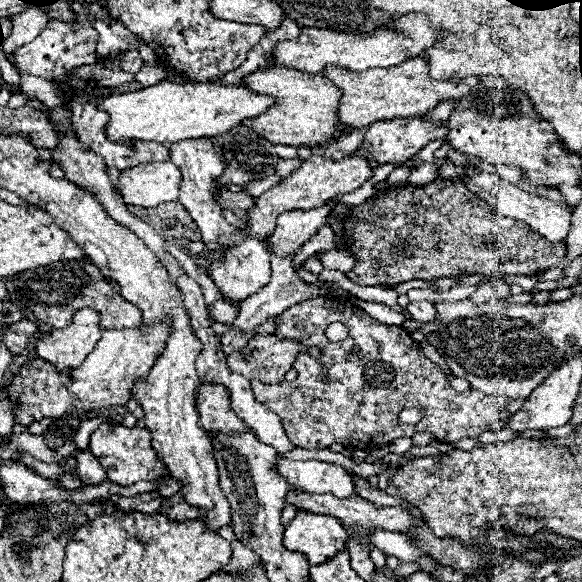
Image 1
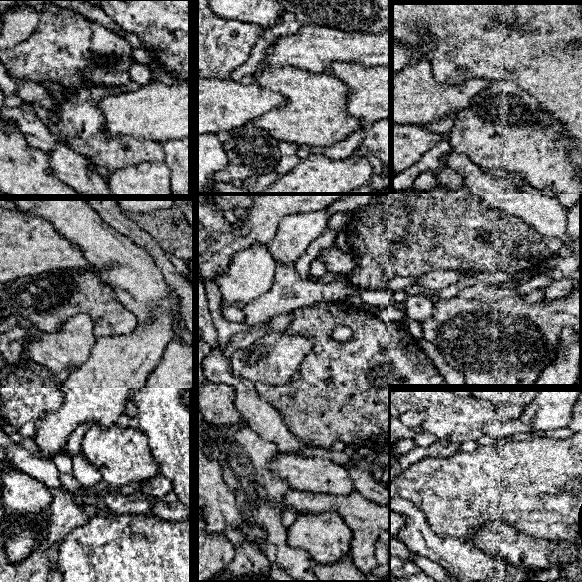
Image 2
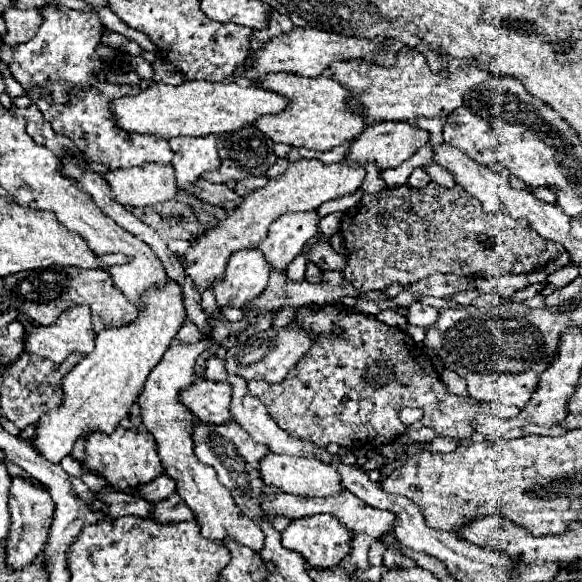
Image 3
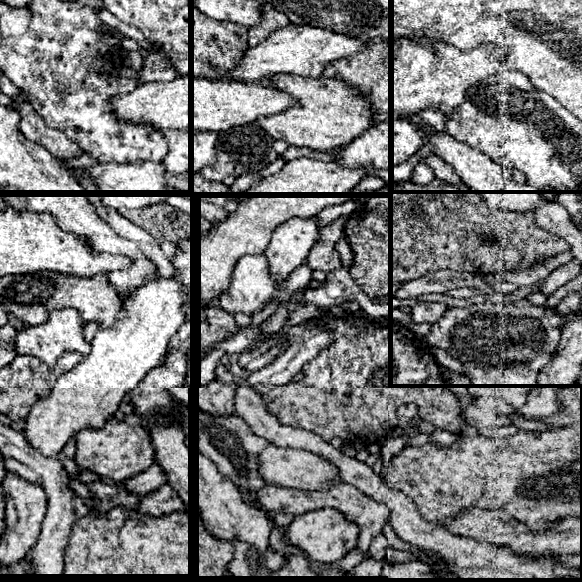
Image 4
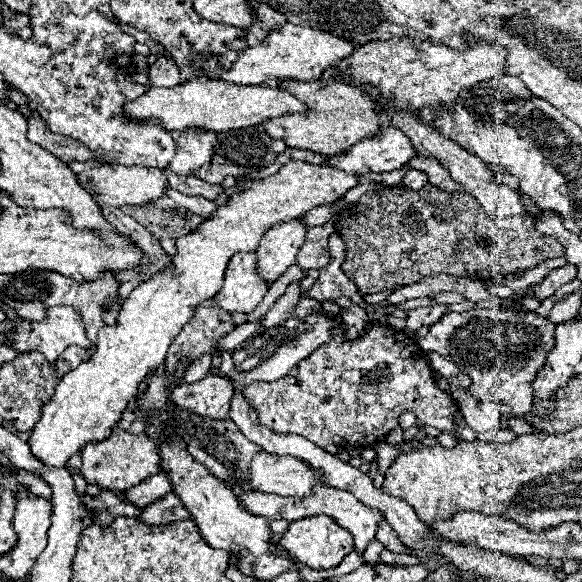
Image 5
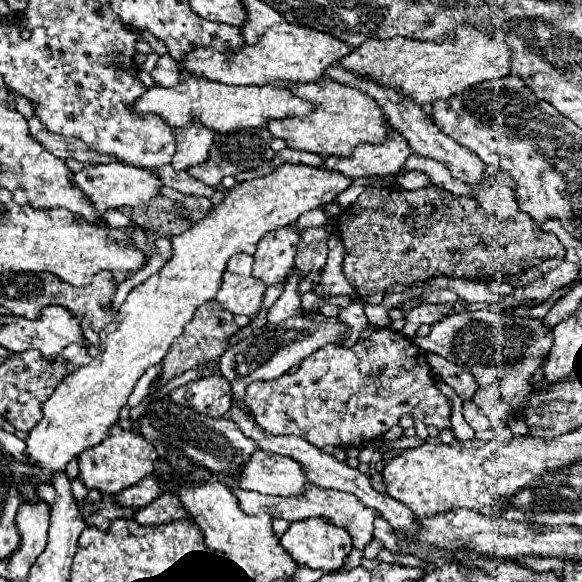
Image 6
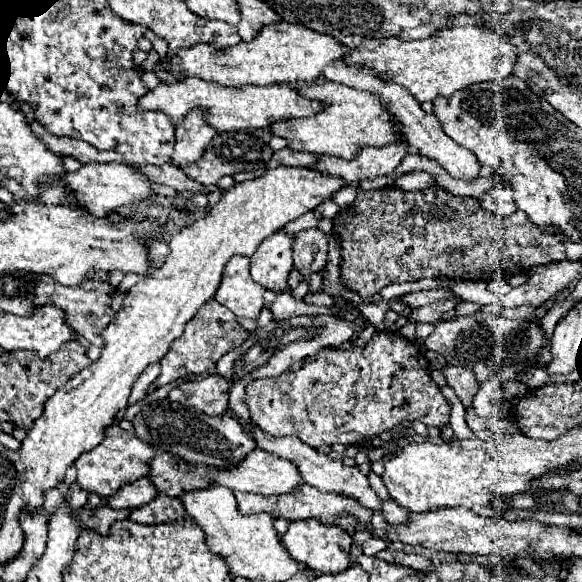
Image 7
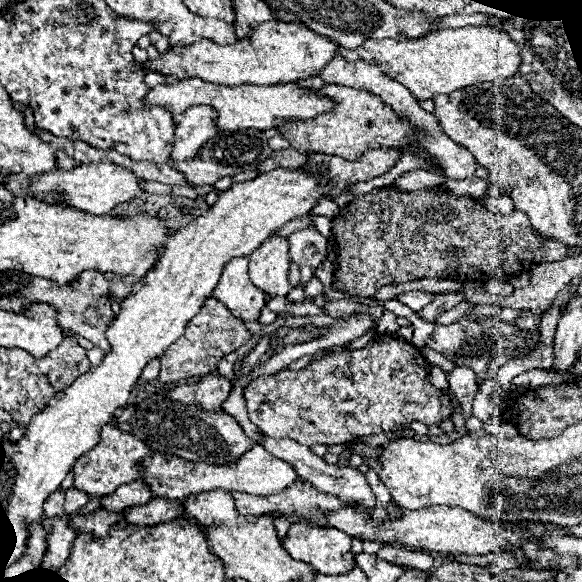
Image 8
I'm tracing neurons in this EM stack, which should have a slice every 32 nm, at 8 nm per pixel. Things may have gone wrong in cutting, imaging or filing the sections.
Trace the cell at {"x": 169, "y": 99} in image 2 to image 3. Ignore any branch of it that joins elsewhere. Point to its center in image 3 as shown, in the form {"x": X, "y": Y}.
{"x": 196, "y": 109}

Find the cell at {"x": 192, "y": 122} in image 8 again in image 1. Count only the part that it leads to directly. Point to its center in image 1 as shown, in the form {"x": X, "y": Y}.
{"x": 200, "y": 165}

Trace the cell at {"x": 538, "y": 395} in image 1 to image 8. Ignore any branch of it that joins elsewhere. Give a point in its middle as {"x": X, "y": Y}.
{"x": 581, "y": 320}

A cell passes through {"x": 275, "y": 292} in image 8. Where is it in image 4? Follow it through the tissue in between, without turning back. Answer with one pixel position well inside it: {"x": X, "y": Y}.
{"x": 290, "y": 245}

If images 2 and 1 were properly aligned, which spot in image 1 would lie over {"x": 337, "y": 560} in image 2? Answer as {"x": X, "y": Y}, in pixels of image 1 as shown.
{"x": 333, "y": 562}

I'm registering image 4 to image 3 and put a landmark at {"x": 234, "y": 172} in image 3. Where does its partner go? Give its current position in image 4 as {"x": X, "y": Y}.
{"x": 234, "y": 170}

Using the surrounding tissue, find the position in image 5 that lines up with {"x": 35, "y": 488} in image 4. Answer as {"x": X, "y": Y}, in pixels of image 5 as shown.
{"x": 42, "y": 497}

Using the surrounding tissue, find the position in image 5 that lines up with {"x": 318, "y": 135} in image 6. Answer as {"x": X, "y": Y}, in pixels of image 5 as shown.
{"x": 318, "y": 135}

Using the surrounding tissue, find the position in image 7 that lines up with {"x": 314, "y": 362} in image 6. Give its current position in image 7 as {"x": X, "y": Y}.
{"x": 314, "y": 362}

